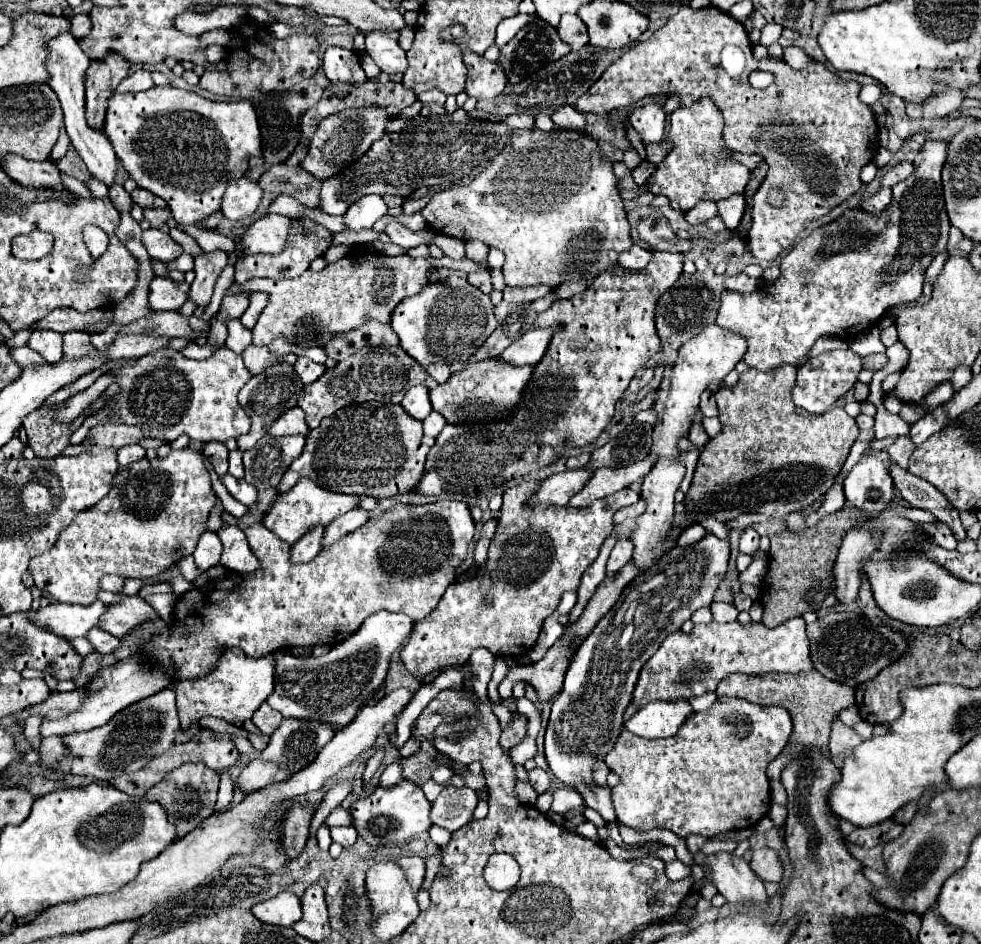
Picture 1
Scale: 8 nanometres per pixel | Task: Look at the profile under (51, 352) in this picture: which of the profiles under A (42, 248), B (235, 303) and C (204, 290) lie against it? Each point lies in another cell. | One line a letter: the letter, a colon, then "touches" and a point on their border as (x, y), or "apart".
A: apart
B: apart
C: apart

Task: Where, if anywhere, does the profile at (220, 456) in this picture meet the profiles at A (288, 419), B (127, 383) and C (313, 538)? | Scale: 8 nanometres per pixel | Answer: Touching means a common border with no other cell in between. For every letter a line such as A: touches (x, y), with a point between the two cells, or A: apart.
A: apart
B: touches (214, 440)
C: apart

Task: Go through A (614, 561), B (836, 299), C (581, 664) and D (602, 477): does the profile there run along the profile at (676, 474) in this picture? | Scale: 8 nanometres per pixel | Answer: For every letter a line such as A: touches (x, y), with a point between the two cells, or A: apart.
A: touches (632, 547)
B: touches (736, 334)
C: touches (656, 563)
D: touches (652, 465)

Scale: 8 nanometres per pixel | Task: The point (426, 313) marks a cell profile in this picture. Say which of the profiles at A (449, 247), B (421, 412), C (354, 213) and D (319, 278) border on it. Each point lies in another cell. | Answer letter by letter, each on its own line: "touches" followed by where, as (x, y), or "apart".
A: apart
B: apart
C: apart
D: touches (404, 299)

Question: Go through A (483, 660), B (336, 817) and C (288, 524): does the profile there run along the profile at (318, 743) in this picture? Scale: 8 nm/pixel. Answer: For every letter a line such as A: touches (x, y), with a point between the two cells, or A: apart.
A: apart
B: apart
C: apart

